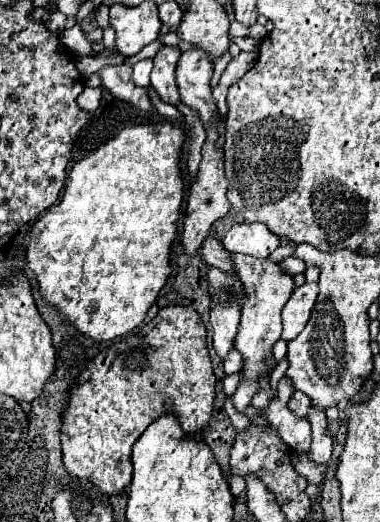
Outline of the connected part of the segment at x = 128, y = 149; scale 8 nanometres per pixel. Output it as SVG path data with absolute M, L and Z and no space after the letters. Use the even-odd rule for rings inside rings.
M170 121L122 129L114 139L72 167L64 199L34 223L26 263L40 283L40 293L60 313L70 317L78 331L96 341L108 341L138 327L170 275L170 247L178 235L184 199L180 171L184 139L184 127Z

